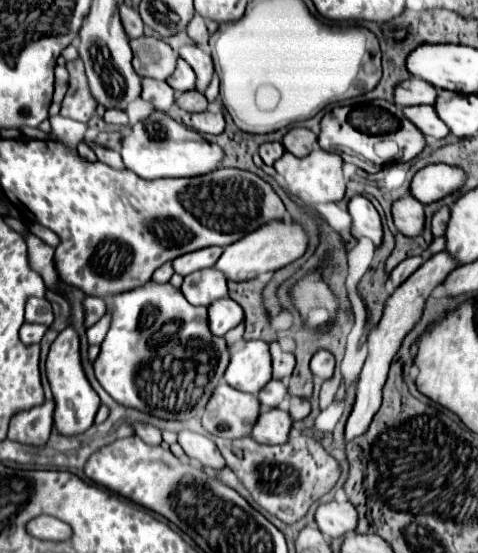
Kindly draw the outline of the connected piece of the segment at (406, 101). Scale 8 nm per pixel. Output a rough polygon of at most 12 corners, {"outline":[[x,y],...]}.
{"outline":[[410,77],[394,89],[396,105],[432,105],[436,89]]}

